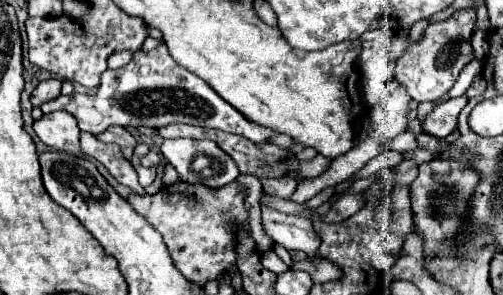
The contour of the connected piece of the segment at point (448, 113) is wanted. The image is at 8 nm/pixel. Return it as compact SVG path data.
M465 96L447 100L447 102L439 102L435 106L435 110L425 118L423 130L435 138L443 138L443 136L453 134L457 128L457 116L465 108L465 104L467 104Z

